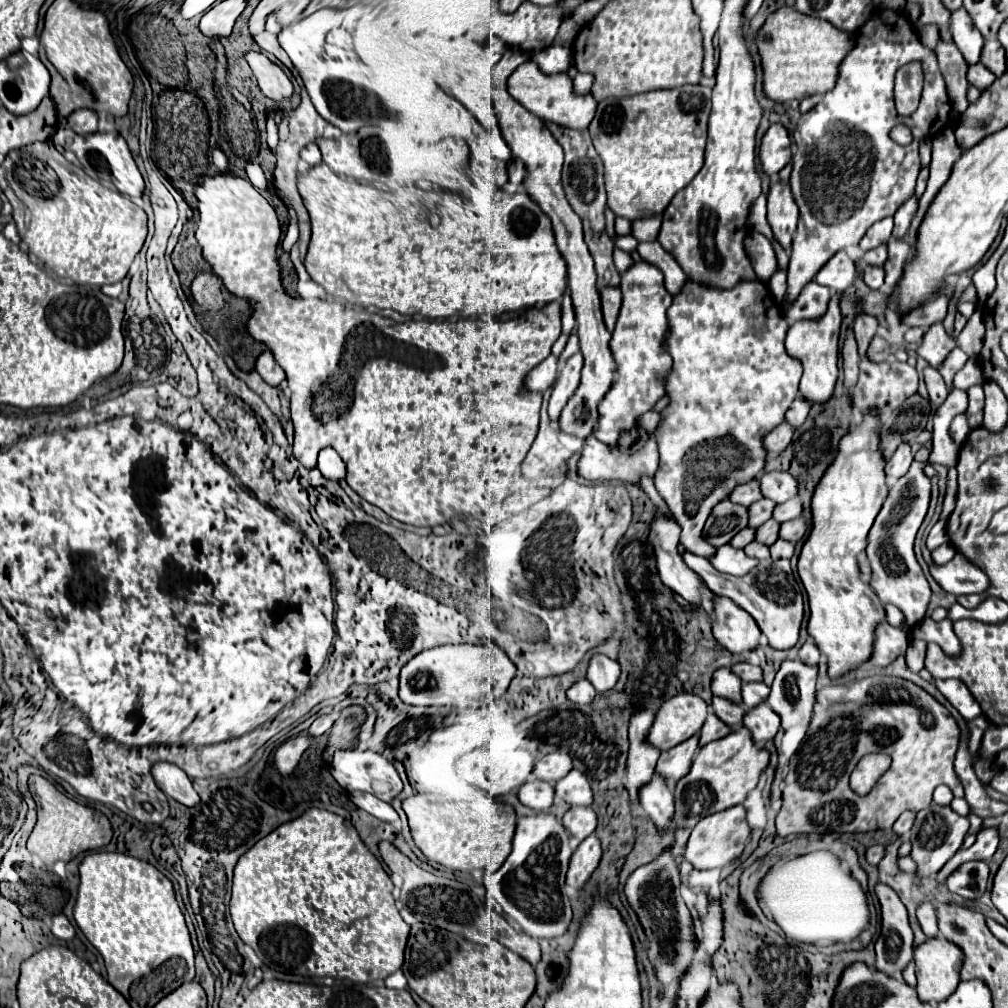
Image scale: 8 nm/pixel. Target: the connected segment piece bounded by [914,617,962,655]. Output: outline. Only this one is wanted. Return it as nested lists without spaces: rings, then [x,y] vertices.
[[[924,617],[922,623],[914,627],[914,637],[928,641],[928,643],[938,643],[948,655],[960,655],[962,645],[958,643],[958,637],[954,635],[952,621],[942,619],[942,621],[932,621],[930,617]]]

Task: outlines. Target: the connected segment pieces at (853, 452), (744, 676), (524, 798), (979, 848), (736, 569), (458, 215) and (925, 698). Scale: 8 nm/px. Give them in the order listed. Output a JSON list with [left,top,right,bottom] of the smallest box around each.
[[798,413,888,679],[732,663,762,681],[518,769,555,811],[938,829,998,881],[708,545,758,575],[298,163,566,319],[776,675,964,837]]

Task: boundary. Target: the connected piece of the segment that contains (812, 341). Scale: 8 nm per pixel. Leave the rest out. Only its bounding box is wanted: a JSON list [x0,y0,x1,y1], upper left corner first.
[786,295,840,403]

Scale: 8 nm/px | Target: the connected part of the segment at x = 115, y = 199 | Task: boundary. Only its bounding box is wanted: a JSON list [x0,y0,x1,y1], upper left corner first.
[2,143,148,285]

